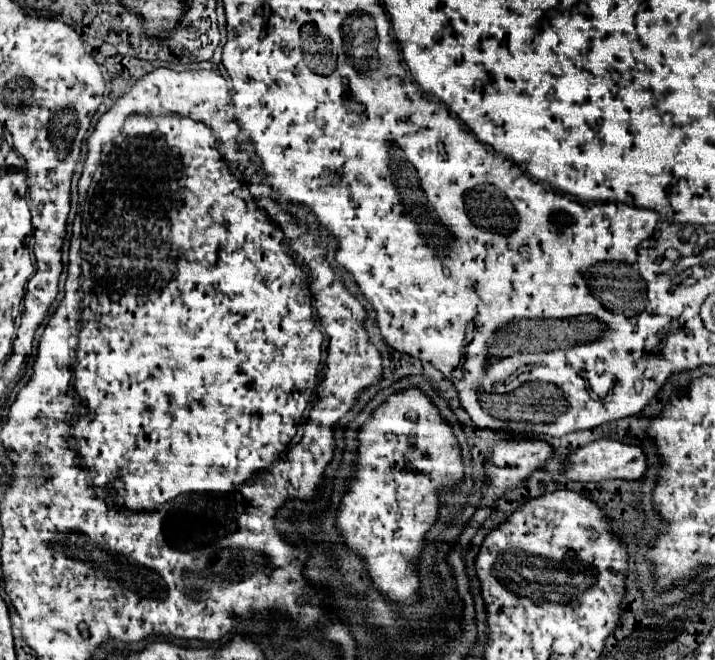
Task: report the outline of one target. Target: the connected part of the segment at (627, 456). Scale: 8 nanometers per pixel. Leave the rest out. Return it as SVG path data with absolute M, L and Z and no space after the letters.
M596 440L592 444L586 444L570 454L568 464L564 466L570 480L578 482L600 482L600 480L612 480L612 478L624 478L624 480L640 480L646 470L646 452L636 444L620 444L614 440Z

